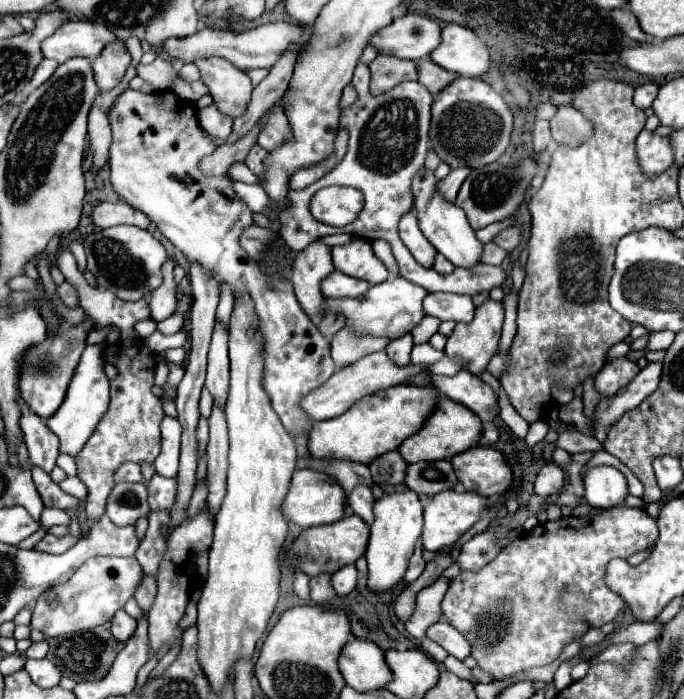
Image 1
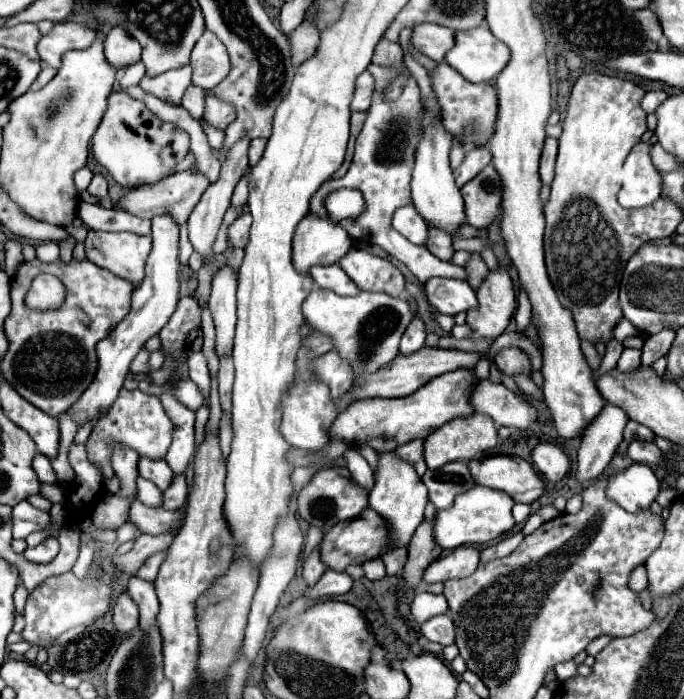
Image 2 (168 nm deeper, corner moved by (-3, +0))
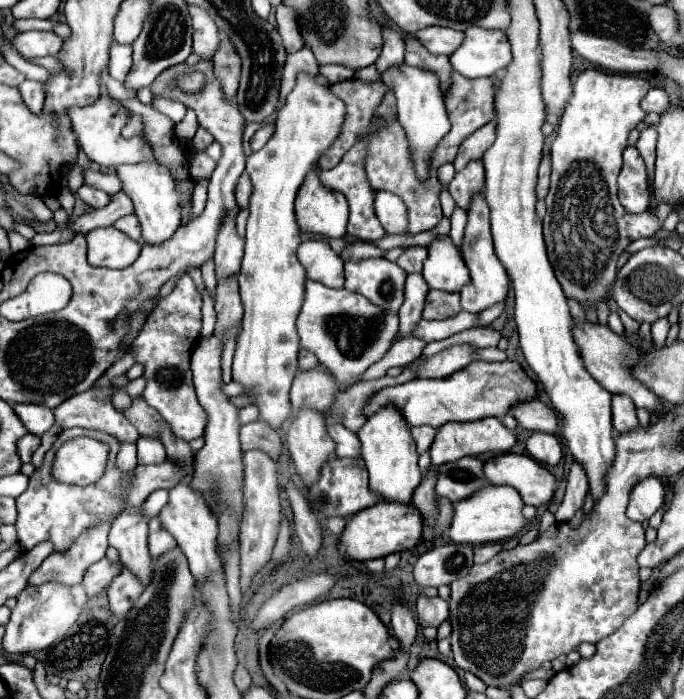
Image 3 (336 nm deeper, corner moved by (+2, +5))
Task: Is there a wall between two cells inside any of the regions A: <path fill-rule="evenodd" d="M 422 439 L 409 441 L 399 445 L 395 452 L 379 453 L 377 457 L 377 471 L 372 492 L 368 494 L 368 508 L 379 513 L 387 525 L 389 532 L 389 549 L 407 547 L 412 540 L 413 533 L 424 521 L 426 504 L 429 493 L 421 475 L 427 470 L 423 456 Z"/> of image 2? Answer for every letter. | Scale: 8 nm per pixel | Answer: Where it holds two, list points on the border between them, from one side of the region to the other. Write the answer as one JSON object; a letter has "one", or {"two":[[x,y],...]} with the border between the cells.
{"A":{"two":[[395,452],[399,458],[406,460],[420,476]]}}

